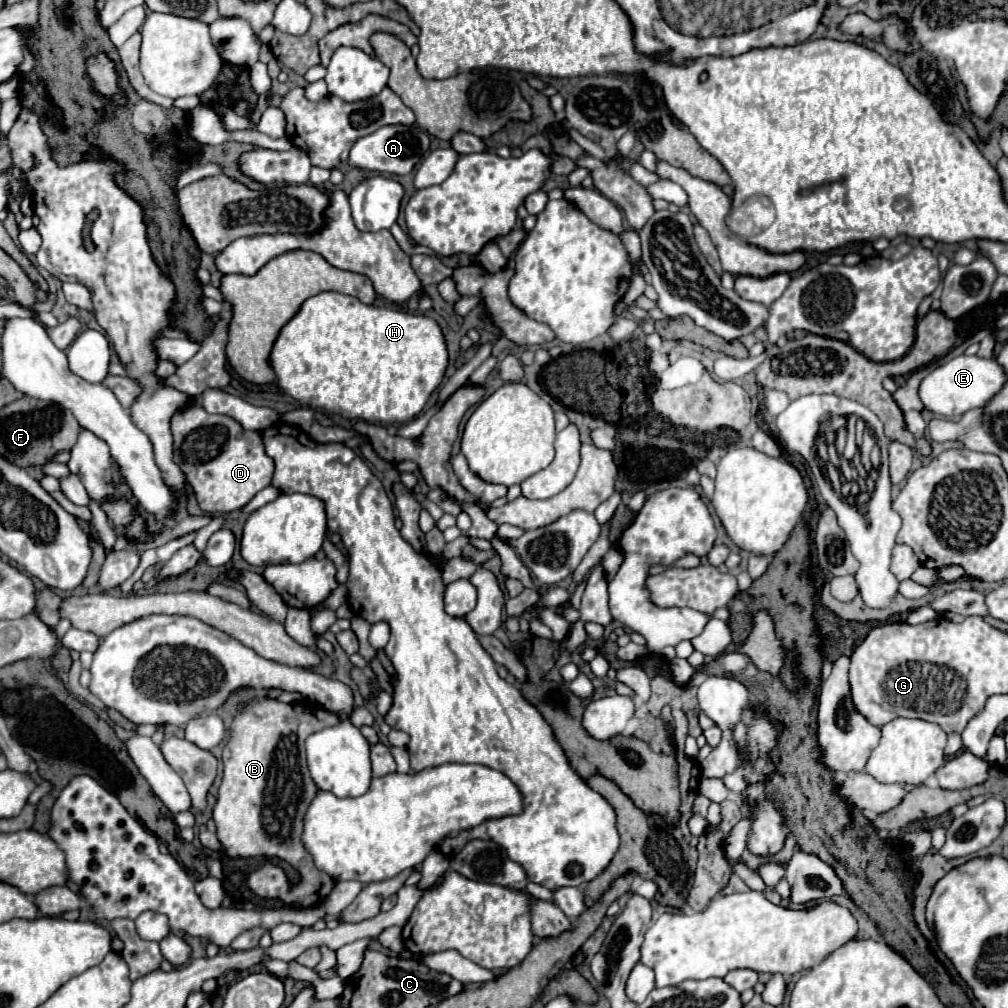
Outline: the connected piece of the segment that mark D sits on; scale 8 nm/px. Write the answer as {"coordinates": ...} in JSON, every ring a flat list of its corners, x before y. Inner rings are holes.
{"coordinates":[[200,406,180,408,172,420,174,462,192,486,198,506,206,514,224,514,240,510,256,492,270,486,274,462,264,452,262,436,242,428,236,420,222,414,208,414]]}

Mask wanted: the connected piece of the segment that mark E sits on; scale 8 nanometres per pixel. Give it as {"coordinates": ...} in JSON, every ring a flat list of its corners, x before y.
{"coordinates":[[956,356,946,364,934,368,918,388,918,396,926,410,946,416,960,418,964,412,972,408,984,406,1004,384,1006,376,1002,366,996,364,994,358,978,358,978,356]]}

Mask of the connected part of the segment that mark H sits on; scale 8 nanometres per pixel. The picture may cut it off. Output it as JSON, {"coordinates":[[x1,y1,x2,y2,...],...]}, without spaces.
{"coordinates":[[320,292,304,300,300,310,282,326,270,352,270,364,277,386,300,404,366,422,406,422,422,412,430,394,442,382,448,350,440,326,428,316,364,304,340,292]]}

